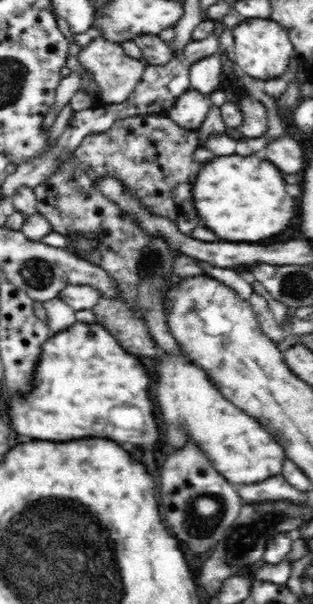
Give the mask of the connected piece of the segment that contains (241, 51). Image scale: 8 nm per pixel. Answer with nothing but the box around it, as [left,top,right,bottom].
[232,18,295,83]

